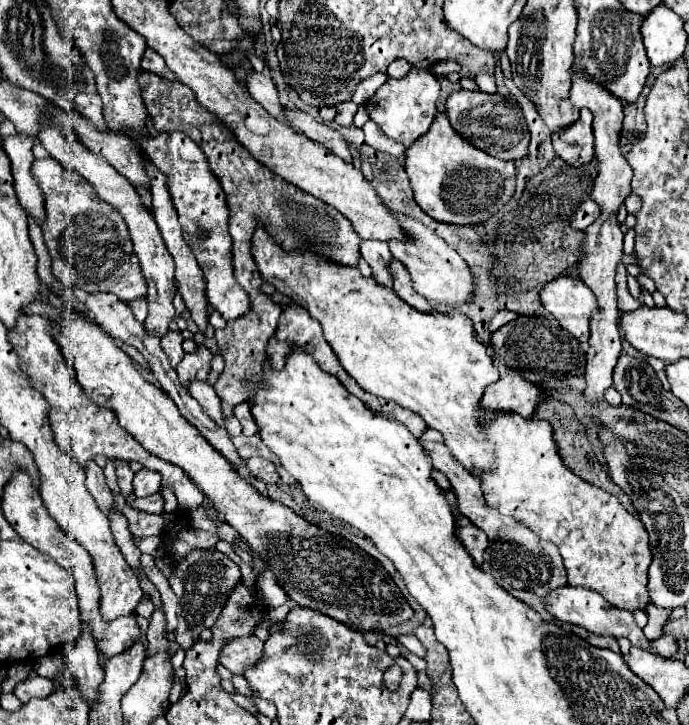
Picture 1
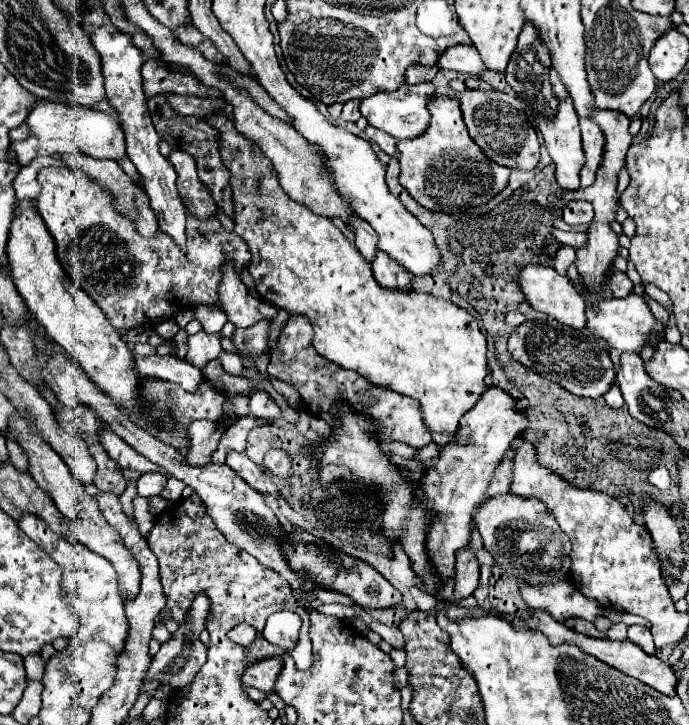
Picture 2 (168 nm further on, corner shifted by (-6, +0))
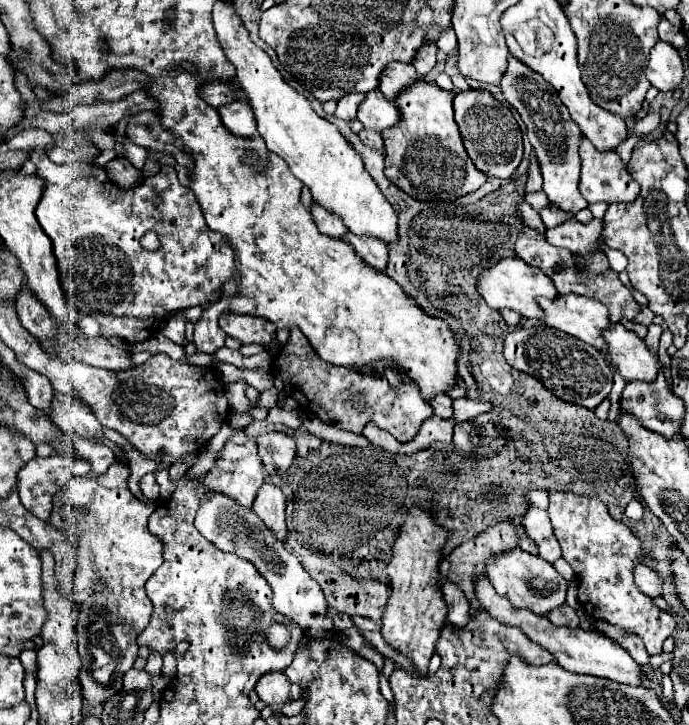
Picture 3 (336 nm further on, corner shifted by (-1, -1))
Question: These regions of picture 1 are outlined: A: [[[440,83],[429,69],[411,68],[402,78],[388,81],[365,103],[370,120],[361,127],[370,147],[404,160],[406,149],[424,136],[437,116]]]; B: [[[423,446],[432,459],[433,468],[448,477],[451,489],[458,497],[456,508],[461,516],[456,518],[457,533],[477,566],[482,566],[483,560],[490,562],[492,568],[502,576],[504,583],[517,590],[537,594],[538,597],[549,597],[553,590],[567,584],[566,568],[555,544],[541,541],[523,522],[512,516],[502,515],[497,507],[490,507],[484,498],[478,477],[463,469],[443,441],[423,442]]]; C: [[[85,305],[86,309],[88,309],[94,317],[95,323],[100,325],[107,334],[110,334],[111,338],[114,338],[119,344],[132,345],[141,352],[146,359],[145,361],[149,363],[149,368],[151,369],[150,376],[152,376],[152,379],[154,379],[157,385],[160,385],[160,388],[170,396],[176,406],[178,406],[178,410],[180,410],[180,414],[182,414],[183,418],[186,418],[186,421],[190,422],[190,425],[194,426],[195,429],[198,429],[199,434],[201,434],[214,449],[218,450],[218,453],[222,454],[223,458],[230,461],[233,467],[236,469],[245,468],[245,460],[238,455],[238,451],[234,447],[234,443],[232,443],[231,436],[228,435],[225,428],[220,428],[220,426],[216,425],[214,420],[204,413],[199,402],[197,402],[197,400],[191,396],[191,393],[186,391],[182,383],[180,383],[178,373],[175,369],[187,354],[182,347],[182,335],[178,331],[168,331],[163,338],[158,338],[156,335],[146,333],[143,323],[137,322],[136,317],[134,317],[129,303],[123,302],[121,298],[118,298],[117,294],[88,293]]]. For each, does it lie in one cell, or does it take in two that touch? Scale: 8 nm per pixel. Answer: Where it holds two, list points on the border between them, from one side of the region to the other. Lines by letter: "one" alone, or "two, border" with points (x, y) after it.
A: two, border (370, 119), (384, 133), (406, 147)
B: two, border (461, 516), (465, 516), (472, 521), (485, 534), (488, 544), (484, 553), (484, 559)
C: two, border (161, 338), (161, 350), (169, 363), (175, 368)

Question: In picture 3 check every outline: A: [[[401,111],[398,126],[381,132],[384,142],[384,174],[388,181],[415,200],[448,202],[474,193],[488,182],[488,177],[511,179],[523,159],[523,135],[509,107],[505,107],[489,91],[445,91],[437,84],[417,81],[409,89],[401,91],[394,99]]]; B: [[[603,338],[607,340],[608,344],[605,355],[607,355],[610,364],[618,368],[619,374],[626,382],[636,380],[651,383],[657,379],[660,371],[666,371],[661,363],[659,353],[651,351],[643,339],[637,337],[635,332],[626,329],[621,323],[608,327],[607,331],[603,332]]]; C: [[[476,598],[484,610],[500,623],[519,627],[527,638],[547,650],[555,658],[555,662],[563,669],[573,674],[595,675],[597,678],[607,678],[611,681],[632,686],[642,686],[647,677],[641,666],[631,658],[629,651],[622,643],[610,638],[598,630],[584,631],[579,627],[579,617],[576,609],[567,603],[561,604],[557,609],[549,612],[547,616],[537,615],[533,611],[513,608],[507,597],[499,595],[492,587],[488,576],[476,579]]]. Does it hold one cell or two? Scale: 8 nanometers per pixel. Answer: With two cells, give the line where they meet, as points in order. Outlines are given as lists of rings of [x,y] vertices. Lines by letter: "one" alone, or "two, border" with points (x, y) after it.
A: two, border (456, 92), (452, 99), (453, 118), (464, 149), (471, 161), (488, 176)
B: one
C: two, border (545, 616), (556, 626), (579, 628)

